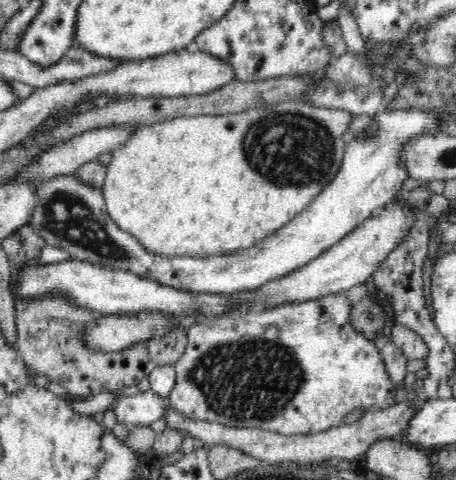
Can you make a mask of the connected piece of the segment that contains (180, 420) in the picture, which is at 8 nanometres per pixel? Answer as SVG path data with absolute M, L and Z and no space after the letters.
M407 373L403 382L404 393L406 399L402 402L380 410L367 410L360 419L351 424L342 424L339 427L329 428L324 432L317 432L315 435L300 437L299 440L290 440L284 435L268 432L267 429L261 428L235 428L220 424L218 421L210 422L206 420L192 420L182 416L178 411L169 405L164 410L166 426L175 431L180 431L182 436L190 435L198 438L207 448L216 445L236 444L236 448L242 448L242 452L266 460L268 464L276 463L309 463L312 461L333 461L341 462L344 460L353 461L358 459L360 455L366 453L369 447L380 438L397 438L403 434L404 428L411 419L417 409L412 408L412 402L418 400L420 393L414 392L414 383L416 374Z

